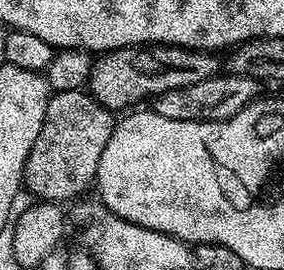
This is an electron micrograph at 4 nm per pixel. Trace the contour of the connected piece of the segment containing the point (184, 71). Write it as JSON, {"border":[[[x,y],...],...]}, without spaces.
{"border":[[[140,44],[136,48],[117,48],[101,53],[90,68],[88,91],[97,104],[105,108],[130,110],[141,100],[176,90],[180,86],[196,86],[204,78],[219,75],[219,57],[212,52],[201,52],[195,48],[181,48],[171,44]]]}

